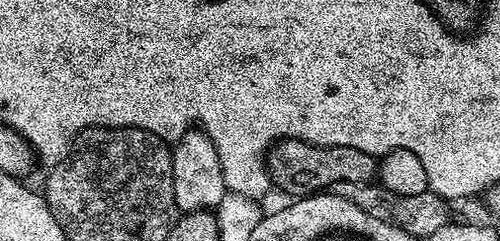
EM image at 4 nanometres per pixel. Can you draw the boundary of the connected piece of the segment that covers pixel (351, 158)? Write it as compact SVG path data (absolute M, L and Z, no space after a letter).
M287 138L271 149L266 163L271 183L275 187L277 184L282 191L289 192L289 197L292 198L303 198L335 189L338 182L371 184L378 176L377 157L366 154L366 150L354 150L354 146L314 146Z

